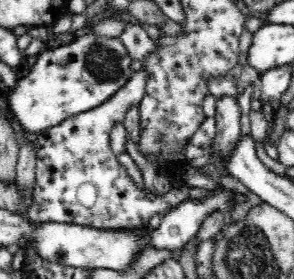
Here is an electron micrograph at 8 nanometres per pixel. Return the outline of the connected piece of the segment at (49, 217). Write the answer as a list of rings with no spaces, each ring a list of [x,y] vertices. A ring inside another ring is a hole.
[[[140,65],[136,66],[136,70],[134,71],[132,77],[126,82],[123,88],[120,88],[108,101],[101,103],[98,107],[94,109],[90,109],[90,111],[85,111],[79,113],[78,115],[74,115],[72,117],[67,117],[64,121],[58,123],[58,125],[54,125],[54,127],[50,127],[48,129],[42,129],[37,135],[33,136],[34,138],[34,149],[35,156],[37,159],[36,167],[35,167],[35,186],[33,189],[33,205],[29,207],[28,211],[28,219],[34,225],[44,224],[44,223],[66,223],[66,224],[74,224],[74,225],[86,225],[86,227],[100,229],[100,230],[142,230],[149,227],[149,221],[155,214],[168,214],[172,211],[176,206],[180,205],[182,202],[186,202],[190,200],[190,198],[196,195],[196,191],[189,187],[183,180],[176,182],[174,186],[171,187],[169,192],[161,196],[157,196],[150,189],[147,189],[145,186],[143,188],[138,188],[138,185],[128,176],[128,171],[125,166],[122,166],[120,162],[118,162],[117,155],[114,153],[110,145],[111,139],[111,129],[113,125],[118,122],[122,122],[125,116],[126,111],[132,106],[137,106],[139,101],[144,97],[145,94],[145,83],[147,80],[147,73],[145,71],[145,67],[141,67]]]

